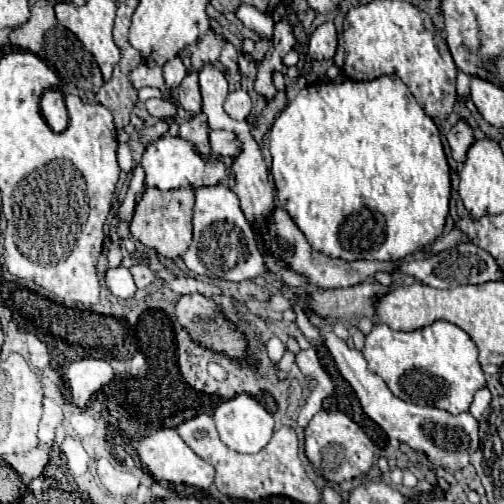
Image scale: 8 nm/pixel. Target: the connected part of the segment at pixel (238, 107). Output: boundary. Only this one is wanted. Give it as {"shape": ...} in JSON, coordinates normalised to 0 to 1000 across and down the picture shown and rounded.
{"shape":[[[464,179],[456,183],[456,190],[444,202],[444,218],[464,234],[464,238],[488,238],[488,230],[496,226],[500,202],[496,190],[484,179]]]}

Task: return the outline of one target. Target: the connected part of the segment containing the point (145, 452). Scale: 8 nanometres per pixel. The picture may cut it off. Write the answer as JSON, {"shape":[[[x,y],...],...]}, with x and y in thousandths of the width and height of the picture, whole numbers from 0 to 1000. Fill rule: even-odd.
{"shape":[[[321,847],[321,853],[282,869],[274,881],[274,905],[282,921],[294,929],[294,937],[306,944],[306,952],[329,952],[341,960],[373,960],[397,972],[413,972],[425,956],[425,925],[401,913],[397,905],[389,905],[345,849]]]}

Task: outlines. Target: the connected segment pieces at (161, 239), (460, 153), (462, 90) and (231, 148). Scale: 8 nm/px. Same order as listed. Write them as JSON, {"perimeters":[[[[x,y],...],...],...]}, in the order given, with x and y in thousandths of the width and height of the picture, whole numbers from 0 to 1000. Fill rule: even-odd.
{"perimeters":[[[[290,373],[282,393],[270,401],[258,460],[290,492],[310,496],[317,512],[333,516],[357,512],[365,508],[365,500],[381,480],[381,405],[385,405],[381,373],[349,373],[333,381],[321,381],[313,373]]],[[[909,238],[897,258],[885,266],[885,278],[897,294],[897,313],[905,321],[921,321],[925,317],[925,302],[940,282],[940,258],[925,238]]],[[[909,143],[909,163],[905,163],[905,179],[909,179],[909,194],[921,202],[925,190],[933,187],[933,151],[921,143]]],[[[417,258],[417,294],[429,313],[448,317],[452,310],[468,310],[468,270],[444,258]]]]}

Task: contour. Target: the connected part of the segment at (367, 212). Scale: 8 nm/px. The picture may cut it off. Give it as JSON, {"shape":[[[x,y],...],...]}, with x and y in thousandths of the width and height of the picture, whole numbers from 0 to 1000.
{"shape":[[[754,151],[746,159],[730,163],[698,163],[683,159],[679,167],[619,167],[591,183],[591,190],[567,210],[567,218],[548,234],[540,258],[536,258],[536,306],[540,306],[540,349],[548,365],[548,389],[556,409],[575,425],[575,433],[587,440],[587,448],[599,456],[615,488],[655,512],[679,512],[679,516],[798,516],[825,496],[837,496],[841,488],[857,484],[881,456],[889,429],[889,401],[893,401],[893,329],[873,262],[857,234],[829,210],[810,171],[790,151]]]}

